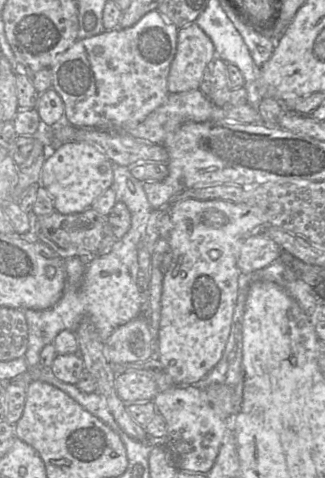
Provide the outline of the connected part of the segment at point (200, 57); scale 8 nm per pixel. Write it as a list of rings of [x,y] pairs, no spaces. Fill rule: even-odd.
[[[188,24],[178,31],[176,54],[170,66],[168,75],[169,93],[186,92],[199,89],[204,71],[216,57],[216,51],[211,39],[196,24]]]

